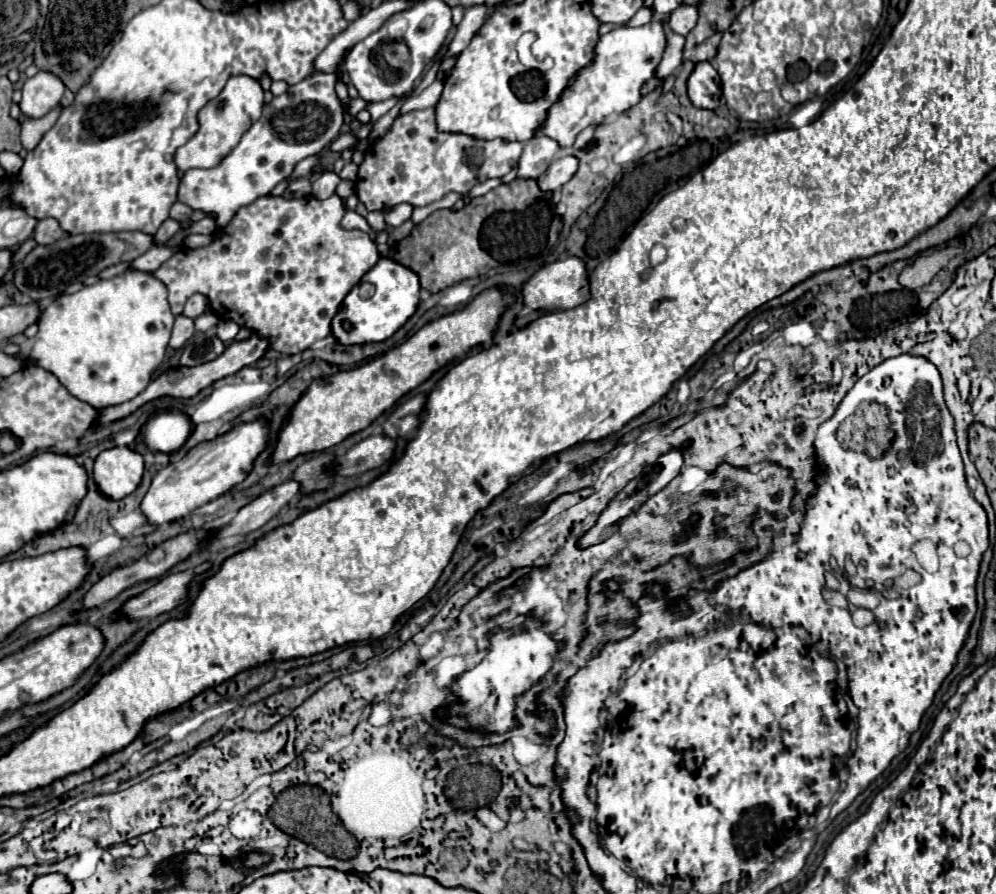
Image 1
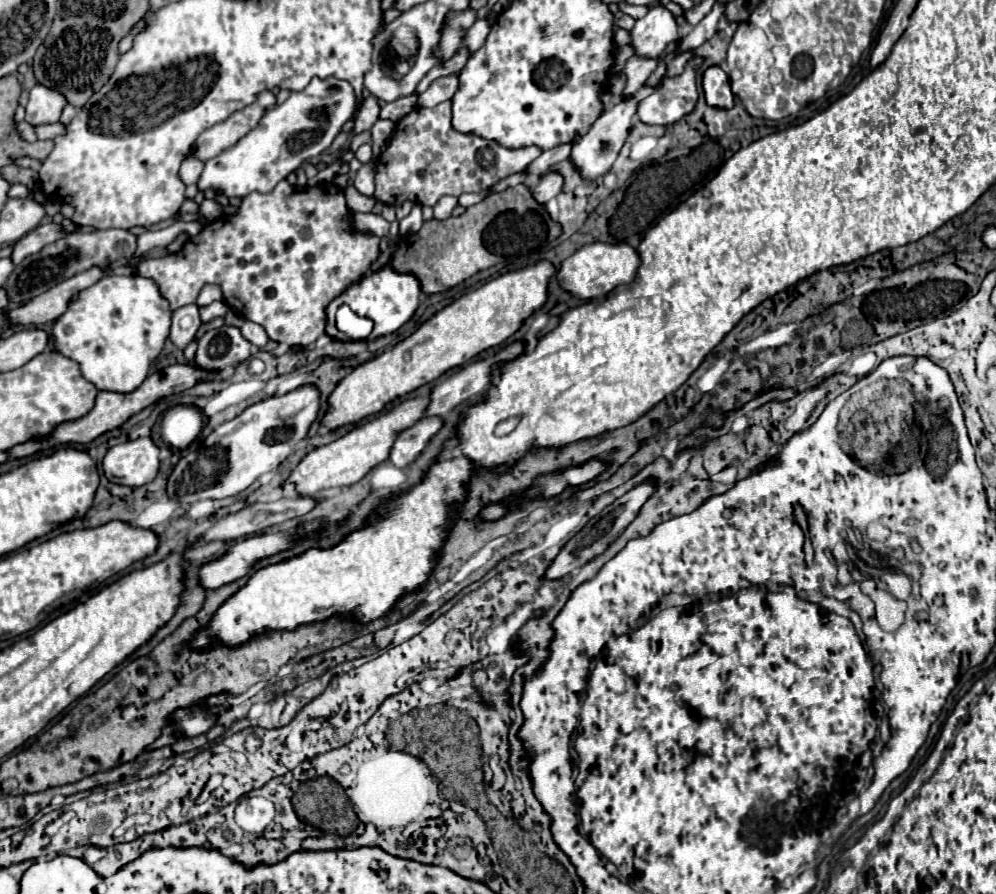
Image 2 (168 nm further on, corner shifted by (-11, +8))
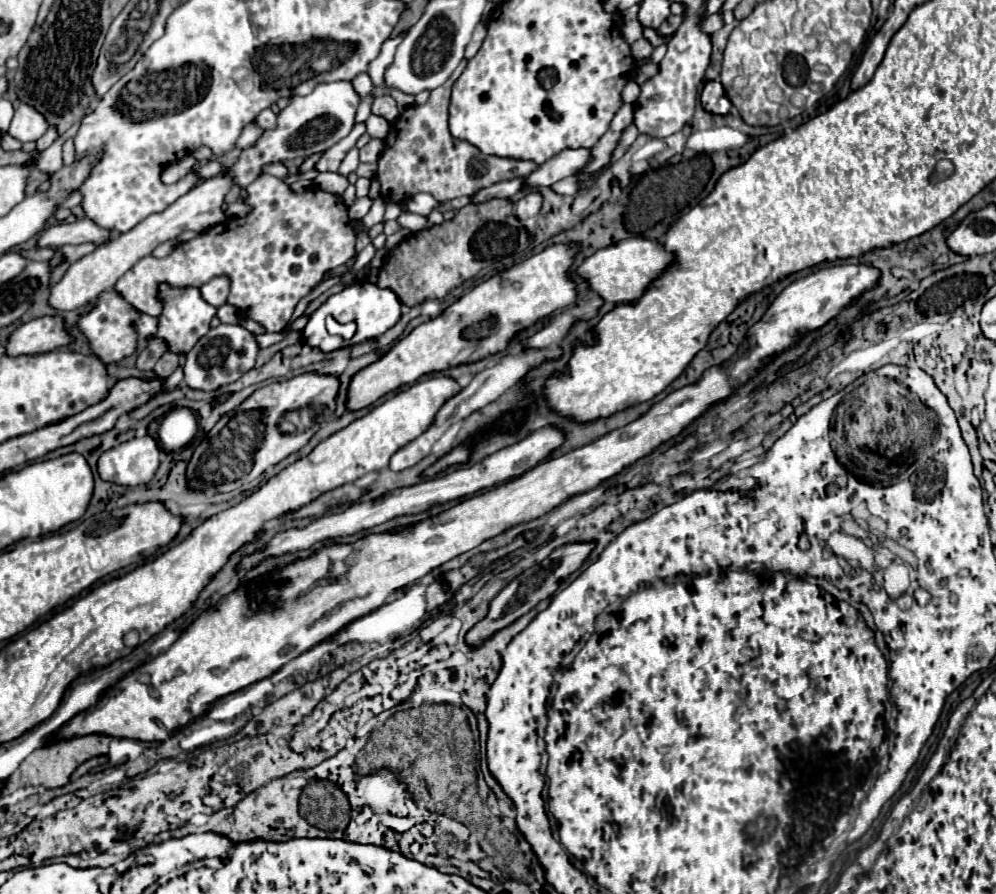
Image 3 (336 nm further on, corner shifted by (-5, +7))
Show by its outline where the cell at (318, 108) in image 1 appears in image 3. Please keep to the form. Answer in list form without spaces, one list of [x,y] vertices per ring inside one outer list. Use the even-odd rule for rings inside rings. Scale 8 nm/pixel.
[[[349,81],[337,83],[321,83],[313,89],[313,93],[301,97],[295,95],[289,99],[289,105],[279,111],[277,127],[263,131],[263,135],[247,149],[241,151],[237,161],[227,169],[233,185],[241,187],[243,191],[263,175],[263,167],[269,163],[281,163],[287,159],[309,157],[313,153],[325,151],[335,145],[339,139],[349,135],[351,127],[355,125],[355,111],[359,105],[359,95],[355,93]]]

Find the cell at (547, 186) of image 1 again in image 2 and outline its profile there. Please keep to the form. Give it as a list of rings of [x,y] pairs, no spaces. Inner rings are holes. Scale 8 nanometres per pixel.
[[[547,172],[541,176],[539,184],[533,188],[533,196],[539,204],[545,204],[561,192],[561,186],[563,186],[563,178],[555,172]]]

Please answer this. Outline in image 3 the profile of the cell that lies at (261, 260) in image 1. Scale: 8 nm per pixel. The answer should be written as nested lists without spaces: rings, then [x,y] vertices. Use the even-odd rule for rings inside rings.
[[[261,175],[257,181],[253,181],[253,185],[249,185],[247,189],[247,197],[243,199],[243,203],[251,207],[251,211],[245,217],[227,219],[199,233],[191,241],[179,243],[171,251],[171,255],[163,259],[155,259],[151,255],[143,257],[117,281],[115,289],[123,297],[127,297],[141,313],[157,317],[161,315],[165,305],[159,295],[159,285],[167,283],[173,289],[201,287],[205,281],[213,277],[227,275],[231,279],[227,303],[237,307],[247,319],[253,319],[259,325],[263,325],[267,333],[281,331],[283,327],[287,327],[297,303],[323,281],[325,273],[339,265],[345,265],[355,255],[353,221],[347,217],[347,207],[339,195],[327,193],[317,187],[307,189],[305,193],[295,193],[283,179],[277,179],[273,175]]]

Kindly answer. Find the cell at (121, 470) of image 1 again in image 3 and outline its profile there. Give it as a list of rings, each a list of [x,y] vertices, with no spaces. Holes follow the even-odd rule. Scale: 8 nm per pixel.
[[[149,435],[129,439],[99,457],[97,471],[103,481],[117,485],[145,485],[159,467],[159,447]]]

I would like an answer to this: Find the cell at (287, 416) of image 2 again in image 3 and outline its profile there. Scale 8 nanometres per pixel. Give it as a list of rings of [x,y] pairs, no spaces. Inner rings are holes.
[[[303,373],[253,391],[237,409],[223,415],[197,445],[185,471],[187,489],[203,491],[213,481],[215,495],[253,483],[267,467],[299,451],[315,435],[319,425],[331,419],[337,389],[339,381],[335,375]]]

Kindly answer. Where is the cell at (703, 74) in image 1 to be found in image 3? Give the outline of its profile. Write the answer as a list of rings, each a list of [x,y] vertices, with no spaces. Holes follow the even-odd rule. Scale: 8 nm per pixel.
[[[707,81],[701,91],[701,105],[709,113],[727,115],[731,109],[731,101],[725,97],[725,89],[721,81]]]

